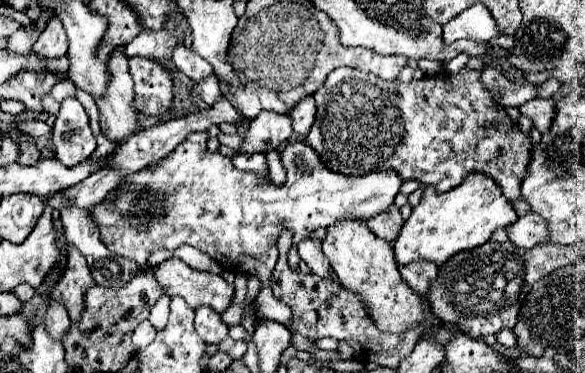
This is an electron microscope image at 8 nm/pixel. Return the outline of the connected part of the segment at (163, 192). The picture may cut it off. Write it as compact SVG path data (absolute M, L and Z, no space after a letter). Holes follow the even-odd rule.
M207 131L189 133L167 157L159 159L157 163L135 171L121 179L119 187L115 189L115 199L105 199L89 209L89 217L93 217L95 225L99 227L101 241L105 247L121 255L125 259L133 259L137 263L147 263L149 255L155 249L177 249L179 245L191 245L199 251L207 253L211 259L215 259L225 271L231 273L245 273L245 275L257 275L261 279L261 293L257 295L257 309L261 309L261 317L273 319L279 323L289 321L291 313L287 305L281 305L269 289L269 277L277 263L277 239L283 229L293 231L293 247L289 249L289 265L297 269L297 263L301 261L299 253L295 253L295 245L299 245L301 237L305 233L315 231L317 227L333 225L341 219L359 219L367 221L369 217L385 211L389 205L393 205L395 195L401 187L401 177L393 171L381 171L381 173L369 173L365 177L345 177L341 173L329 171L317 157L317 153L303 141L293 141L281 151L281 161L287 171L287 183L283 187L273 185L271 181L259 179L253 173L239 171L233 167L229 157L223 157L221 153L213 153L207 149ZM305 163L305 169L299 169L297 165Z

